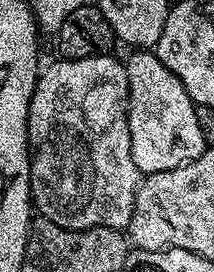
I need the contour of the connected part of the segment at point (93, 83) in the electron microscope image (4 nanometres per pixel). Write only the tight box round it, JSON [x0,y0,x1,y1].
[28,57,142,229]

